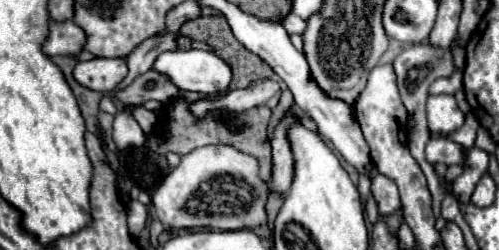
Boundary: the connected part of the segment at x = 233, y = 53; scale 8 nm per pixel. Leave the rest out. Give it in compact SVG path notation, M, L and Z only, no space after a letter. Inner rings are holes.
M205 17L205 23L187 21L187 23L183 23L183 27L181 27L181 35L189 37L189 39L193 39L193 41L205 41L205 43L213 49L213 53L215 53L217 57L221 57L223 61L227 61L227 65L229 65L231 71L233 71L233 79L231 79L229 87L227 87L223 93L207 93L207 95L205 95L205 93L183 91L181 97L183 97L185 101L197 101L197 99L203 99L203 97L221 97L221 95L227 95L227 93L233 91L233 89L245 89L245 87L249 87L249 85L255 83L255 81L273 77L273 69L271 69L263 59L255 57L251 51L247 51L247 49L243 49L243 45L239 45L239 41L233 37L231 27L225 23L223 17ZM211 23L213 23L213 27L211 27Z

